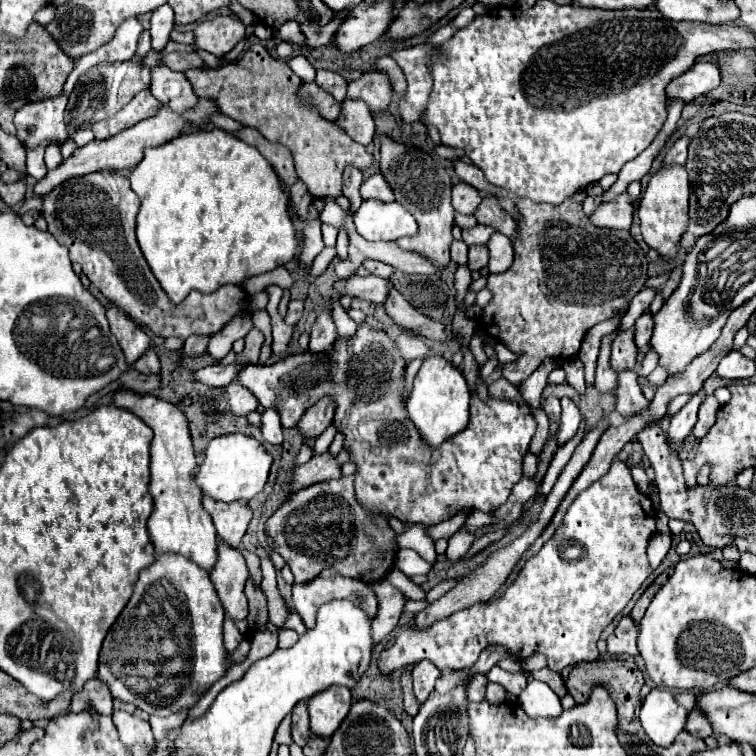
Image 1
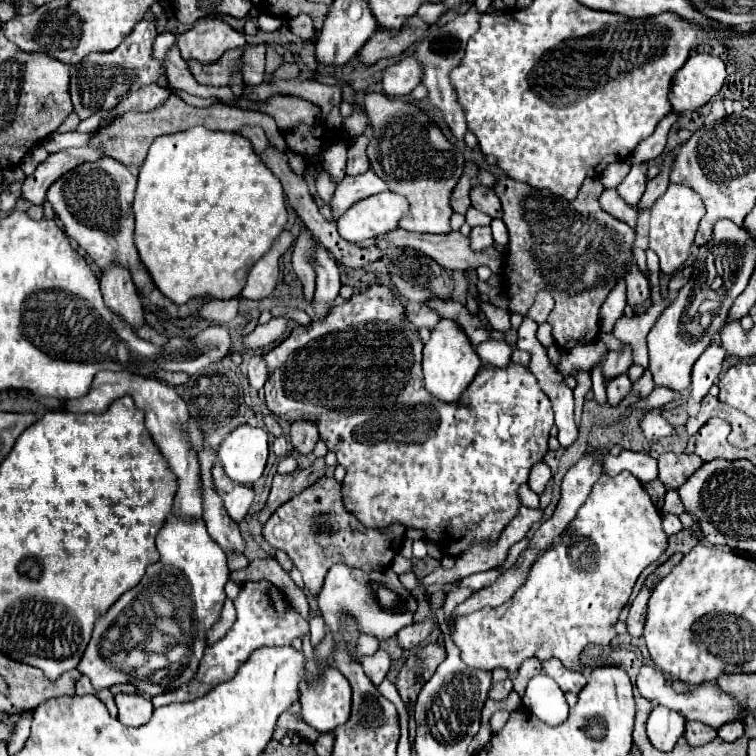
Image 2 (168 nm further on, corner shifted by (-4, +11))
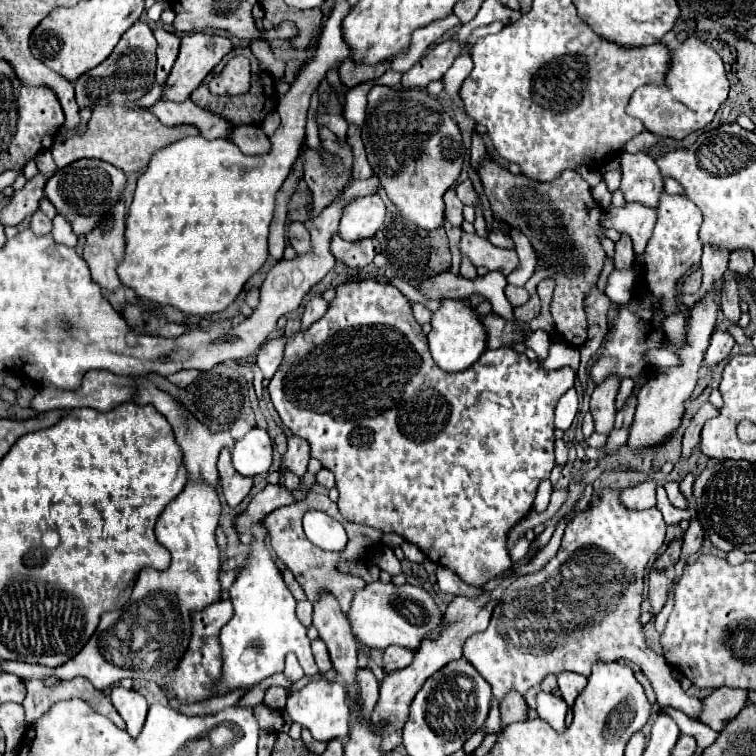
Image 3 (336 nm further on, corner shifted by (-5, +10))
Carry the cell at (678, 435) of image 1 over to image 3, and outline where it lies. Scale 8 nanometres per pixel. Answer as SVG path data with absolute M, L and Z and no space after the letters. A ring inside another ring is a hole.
M713 330L713 338L709 342L709 350L705 352L705 366L707 368L715 368L721 360L725 360L731 352L731 348L735 346L735 340L733 336L727 332L727 330Z

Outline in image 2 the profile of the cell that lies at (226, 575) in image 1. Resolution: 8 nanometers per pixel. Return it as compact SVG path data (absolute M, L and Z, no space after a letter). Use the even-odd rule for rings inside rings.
M194 419L190 425L190 439L200 457L200 473L202 473L202 489L204 489L204 523L206 523L208 535L222 547L222 551L226 555L230 555L230 553L242 555L246 549L246 541L240 535L238 523L234 523L228 517L228 513L224 511L222 499L216 495L214 485L212 485L210 469L216 461L216 455L214 455L214 451L202 449L202 433Z

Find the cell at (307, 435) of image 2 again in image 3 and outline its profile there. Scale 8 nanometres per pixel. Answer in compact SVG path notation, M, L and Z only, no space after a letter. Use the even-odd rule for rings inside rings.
M289 436L289 446L287 446L287 452L283 454L283 462L279 466L279 474L281 474L279 484L285 482L283 470L303 476L307 472L307 464L309 464L309 442L305 442L299 436Z

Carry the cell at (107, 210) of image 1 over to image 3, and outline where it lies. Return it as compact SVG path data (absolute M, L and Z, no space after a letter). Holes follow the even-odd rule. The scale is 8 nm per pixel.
M77 160L57 170L45 184L45 196L53 202L57 212L73 226L77 236L85 236L97 226L97 222L111 210L119 194L125 188L125 174L103 160Z

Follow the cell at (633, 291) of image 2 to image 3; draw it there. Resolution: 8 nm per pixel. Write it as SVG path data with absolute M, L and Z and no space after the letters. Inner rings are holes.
M621 234L619 242L615 242L615 268L633 268L633 248L631 238L627 234Z

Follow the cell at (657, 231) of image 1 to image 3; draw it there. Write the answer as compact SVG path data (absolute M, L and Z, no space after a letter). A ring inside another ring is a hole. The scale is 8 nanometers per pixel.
M663 194L657 206L657 222L653 236L649 238L649 244L643 254L643 290L641 290L641 302L635 298L627 304L611 304L607 312L607 342L603 354L597 358L597 362L591 366L589 376L595 384L601 384L609 374L615 374L619 380L633 378L637 394L641 388L643 372L651 370L651 364L645 360L647 350L651 348L663 348L665 346L665 334L663 334L663 320L679 310L677 304L677 282L695 266L701 262L701 238L699 238L699 226L703 222L701 210L687 198L687 196L671 196Z

